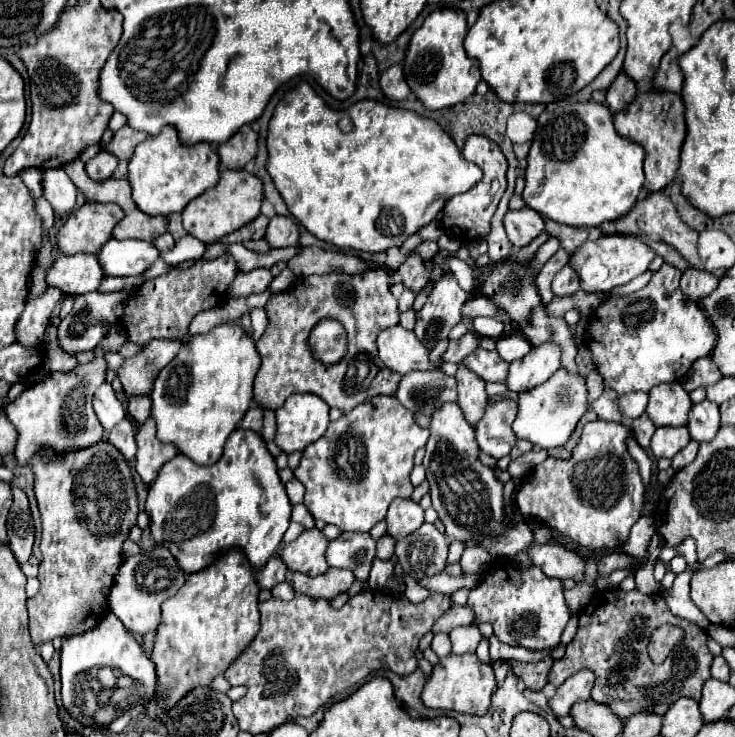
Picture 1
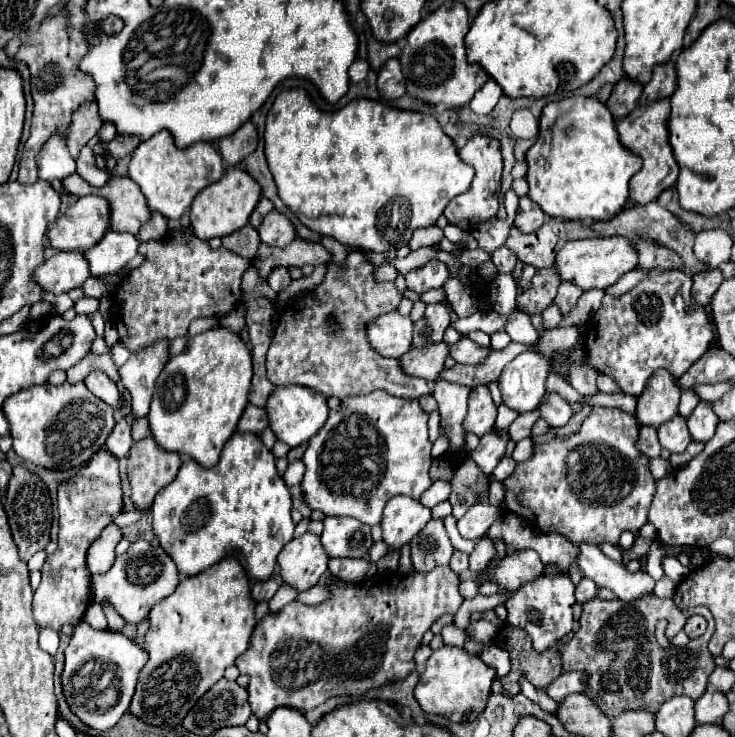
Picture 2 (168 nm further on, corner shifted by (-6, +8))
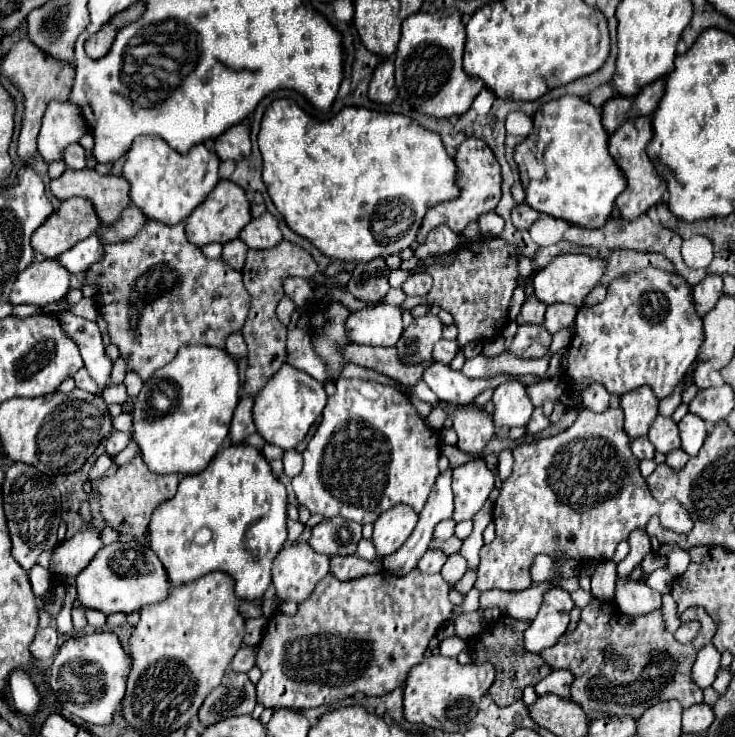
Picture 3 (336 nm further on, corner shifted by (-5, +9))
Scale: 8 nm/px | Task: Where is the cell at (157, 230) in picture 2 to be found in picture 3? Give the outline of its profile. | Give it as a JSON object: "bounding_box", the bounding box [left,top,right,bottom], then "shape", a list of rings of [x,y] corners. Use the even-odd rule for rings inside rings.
{"bounding_box":[97,205,147,243],"shape":[[[127,205],[125,213],[121,213],[121,217],[109,227],[103,227],[97,235],[101,237],[101,241],[107,243],[119,243],[119,241],[129,241],[131,237],[137,235],[137,231],[147,223],[147,219],[141,215],[141,211],[135,205]]]}

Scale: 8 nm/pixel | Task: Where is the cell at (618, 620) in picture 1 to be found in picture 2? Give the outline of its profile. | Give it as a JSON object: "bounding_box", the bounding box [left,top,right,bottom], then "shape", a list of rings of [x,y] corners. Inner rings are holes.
{"bounding_box":[560,594,716,718],"shape":[[[646,594],[646,598],[638,598],[634,602],[594,598],[584,604],[580,630],[560,648],[562,666],[566,672],[584,670],[590,674],[586,696],[592,698],[608,718],[616,718],[628,710],[656,712],[662,702],[680,694],[698,700],[708,686],[708,676],[716,668],[714,656],[708,650],[708,640],[714,632],[710,610],[704,606],[688,610],[688,614],[702,614],[708,628],[700,638],[690,640],[686,646],[660,650],[654,638],[654,626],[660,618],[684,614],[684,610],[674,606],[672,598],[658,598],[656,594]]]}

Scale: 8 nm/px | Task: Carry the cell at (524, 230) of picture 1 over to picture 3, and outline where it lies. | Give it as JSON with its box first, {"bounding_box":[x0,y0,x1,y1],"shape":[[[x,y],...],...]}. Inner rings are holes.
{"bounding_box":[511,203,539,229],"shape":[[[521,203],[511,211],[511,221],[517,229],[529,229],[537,217],[539,217],[539,213],[535,209],[531,209],[527,203]]]}

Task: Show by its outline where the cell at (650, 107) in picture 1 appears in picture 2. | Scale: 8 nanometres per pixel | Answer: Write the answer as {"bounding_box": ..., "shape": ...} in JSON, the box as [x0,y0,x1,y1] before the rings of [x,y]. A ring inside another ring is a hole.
{"bounding_box":[616,98,678,204],"shape":[[[662,98],[658,102],[650,102],[650,106],[638,104],[626,118],[616,124],[622,144],[642,158],[642,170],[630,182],[630,200],[636,204],[646,204],[656,200],[666,188],[672,188],[678,180],[678,164],[670,146],[670,130],[668,130],[668,116],[670,116],[670,98]]]}

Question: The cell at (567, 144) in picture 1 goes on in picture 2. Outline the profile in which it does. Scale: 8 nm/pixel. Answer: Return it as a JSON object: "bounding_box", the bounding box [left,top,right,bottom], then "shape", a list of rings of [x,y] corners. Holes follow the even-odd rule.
{"bounding_box":[526,96,638,220],"shape":[[[570,96],[562,98],[558,102],[550,102],[544,106],[544,112],[540,118],[550,118],[550,112],[558,112],[556,120],[546,124],[546,120],[540,124],[540,134],[536,144],[526,152],[528,162],[528,198],[536,202],[548,216],[552,218],[566,218],[566,220],[610,220],[614,214],[618,214],[626,200],[628,200],[628,186],[632,176],[638,172],[638,158],[618,142],[616,122],[610,114],[608,106],[602,104],[596,96]]]}

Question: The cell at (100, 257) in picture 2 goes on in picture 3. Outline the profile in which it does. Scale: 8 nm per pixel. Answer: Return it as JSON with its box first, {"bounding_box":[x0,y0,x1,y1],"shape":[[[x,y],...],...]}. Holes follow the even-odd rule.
{"bounding_box":[57,235,103,275],"shape":[[[91,235],[83,241],[79,241],[73,249],[65,251],[63,255],[57,257],[59,265],[69,269],[69,273],[73,275],[81,275],[85,273],[95,261],[99,261],[103,255],[103,243],[99,241],[97,235]]]}

